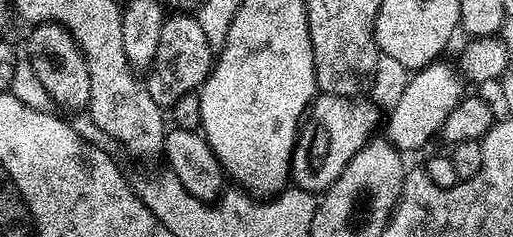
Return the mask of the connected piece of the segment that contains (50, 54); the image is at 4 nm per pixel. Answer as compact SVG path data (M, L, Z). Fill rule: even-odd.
M35 24L28 29L24 51L35 70L39 82L51 94L58 109L66 108L72 114L88 109L91 98L91 70L87 70L87 58L75 42L75 38L62 24ZM81 108L81 109L80 109Z

